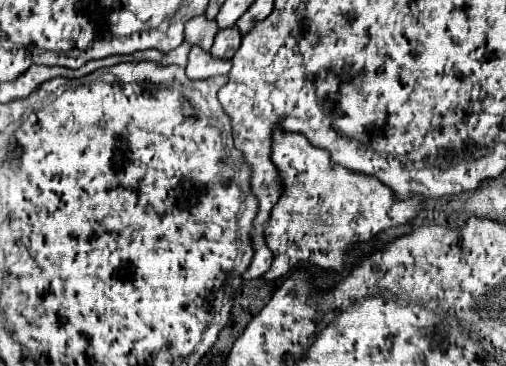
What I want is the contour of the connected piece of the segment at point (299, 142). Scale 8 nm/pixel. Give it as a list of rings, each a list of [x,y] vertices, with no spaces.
[[[280,129],[274,131],[272,145],[272,161],[278,167],[284,181],[284,195],[276,203],[270,221],[266,223],[266,243],[274,253],[274,263],[264,279],[274,281],[296,267],[306,267],[314,263],[322,269],[342,269],[344,253],[348,245],[352,247],[358,241],[366,241],[382,231],[382,227],[396,227],[416,217],[420,211],[420,199],[414,197],[410,201],[396,201],[392,191],[374,177],[356,175],[340,165],[330,163],[330,155],[324,149],[316,149],[308,143],[308,139],[300,133],[284,133]]]

